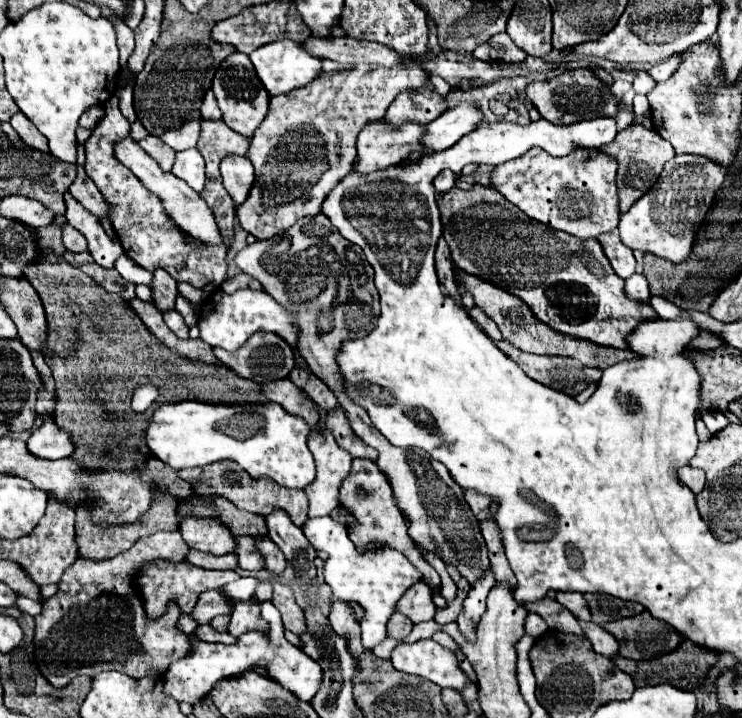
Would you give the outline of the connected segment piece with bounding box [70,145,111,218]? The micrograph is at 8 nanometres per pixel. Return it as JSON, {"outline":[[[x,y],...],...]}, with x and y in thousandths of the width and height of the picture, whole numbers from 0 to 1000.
{"outline":[[[105,202],[105,244],[100,249],[97,258],[94,258],[94,269],[97,274],[111,283],[111,288],[119,292],[123,298],[131,299],[132,304],[147,304],[150,298],[148,287],[146,283],[140,283],[137,277],[137,269],[132,266],[132,260],[127,255],[119,255],[116,252],[116,238],[113,238],[113,205]]]}

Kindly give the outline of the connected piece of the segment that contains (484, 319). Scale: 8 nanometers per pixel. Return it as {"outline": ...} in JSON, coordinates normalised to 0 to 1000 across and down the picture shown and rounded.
{"outline":[[[636,428],[631,436],[633,436],[633,442],[636,442],[642,450],[647,450],[647,453],[652,455],[655,467],[660,467],[660,447],[663,447],[663,444],[660,444],[660,442],[658,442],[652,433],[647,433],[644,428]]]}

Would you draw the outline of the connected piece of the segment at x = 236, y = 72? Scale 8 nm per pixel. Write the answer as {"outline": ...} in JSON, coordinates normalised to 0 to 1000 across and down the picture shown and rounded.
{"outline":[[[313,74],[310,79],[305,79],[288,104],[286,127],[294,138],[294,149],[299,155],[302,171],[313,182],[337,194],[342,188],[342,182],[348,180],[348,171],[356,169],[358,155],[361,155],[361,138],[364,138],[364,132],[353,121],[350,110],[337,88],[337,79],[329,74]]]}

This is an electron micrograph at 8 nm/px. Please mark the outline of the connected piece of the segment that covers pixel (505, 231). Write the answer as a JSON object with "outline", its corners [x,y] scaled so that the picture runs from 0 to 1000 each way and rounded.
{"outline":[[[639,255],[628,266],[609,260],[606,266],[593,272],[590,291],[596,302],[596,330],[606,344],[615,372],[625,375],[633,383],[644,383],[655,391],[682,400],[682,405],[698,411],[706,422],[714,422],[720,439],[725,439],[725,444],[730,444],[733,450],[741,450],[741,455],[747,455],[749,461],[782,472],[795,472],[806,481],[846,486],[846,467],[863,450],[884,442],[884,433],[873,422],[849,416],[844,411],[841,389],[825,377],[806,333],[782,336],[774,333],[774,327],[763,327],[760,322],[747,322],[706,299],[695,286],[671,272],[666,260],[647,255]]]}

